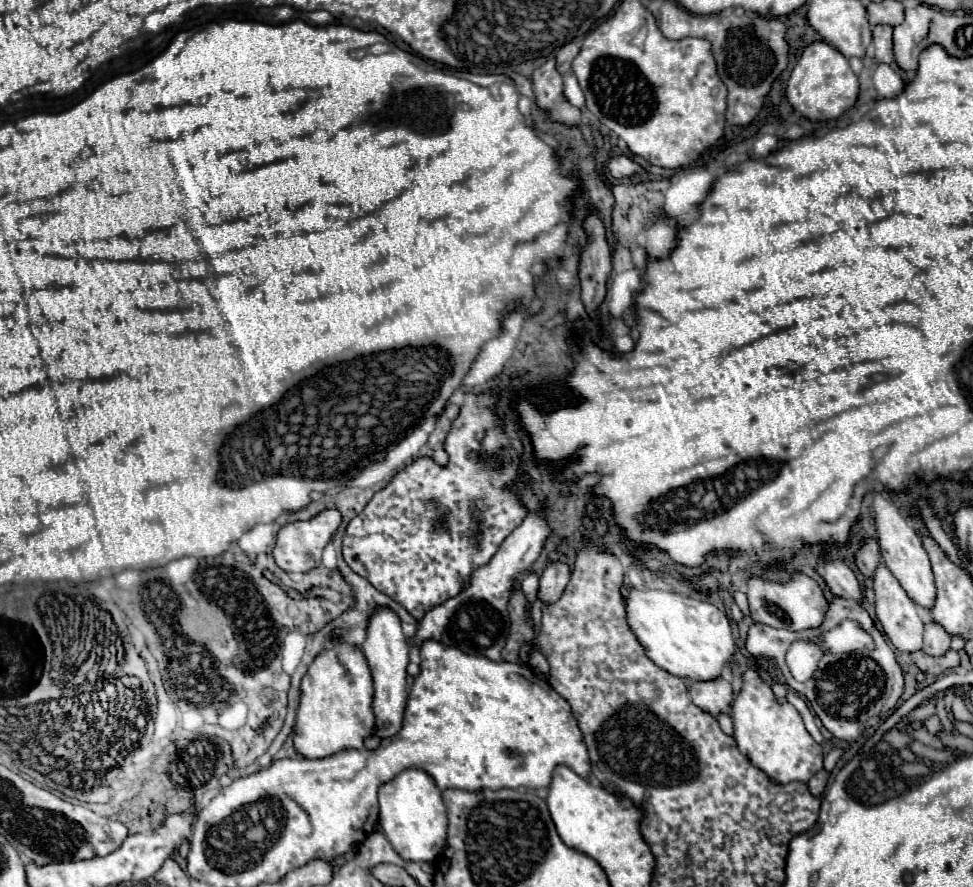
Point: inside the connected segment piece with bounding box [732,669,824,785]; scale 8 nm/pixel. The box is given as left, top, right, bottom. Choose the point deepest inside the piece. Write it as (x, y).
(773, 737)

